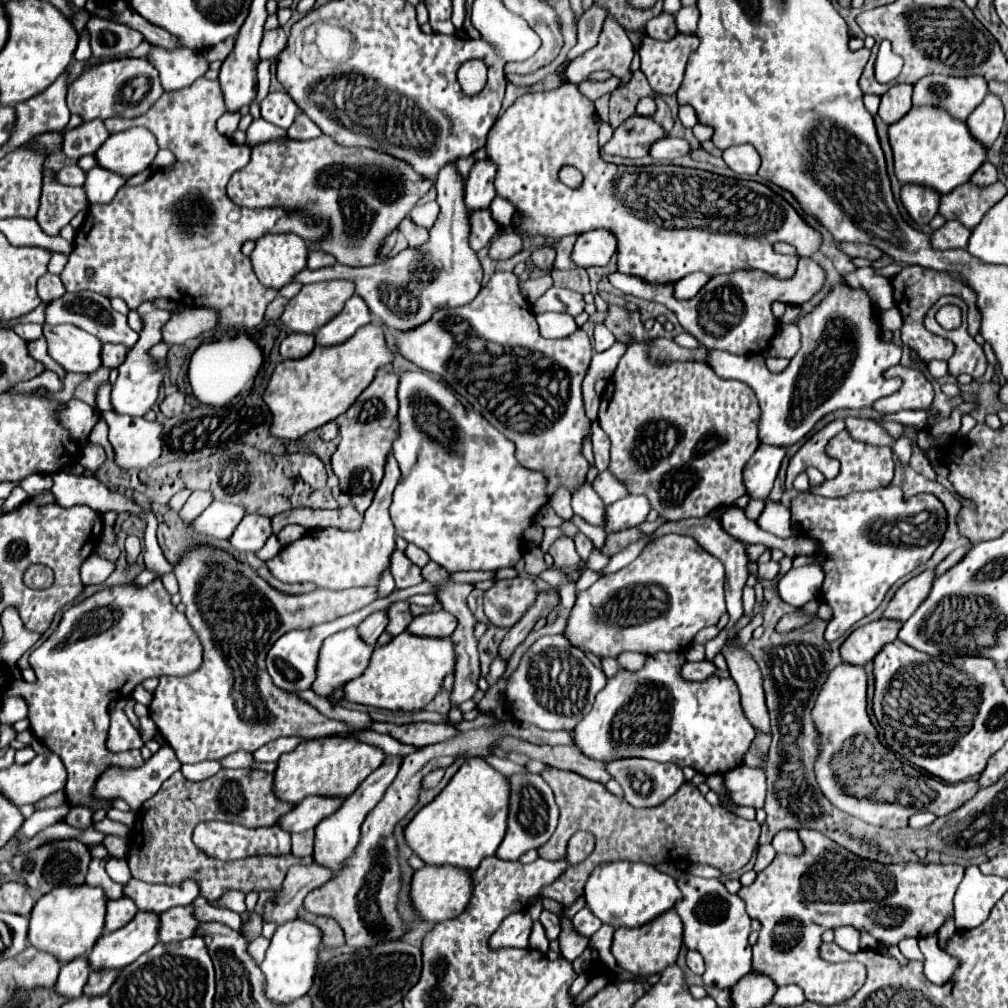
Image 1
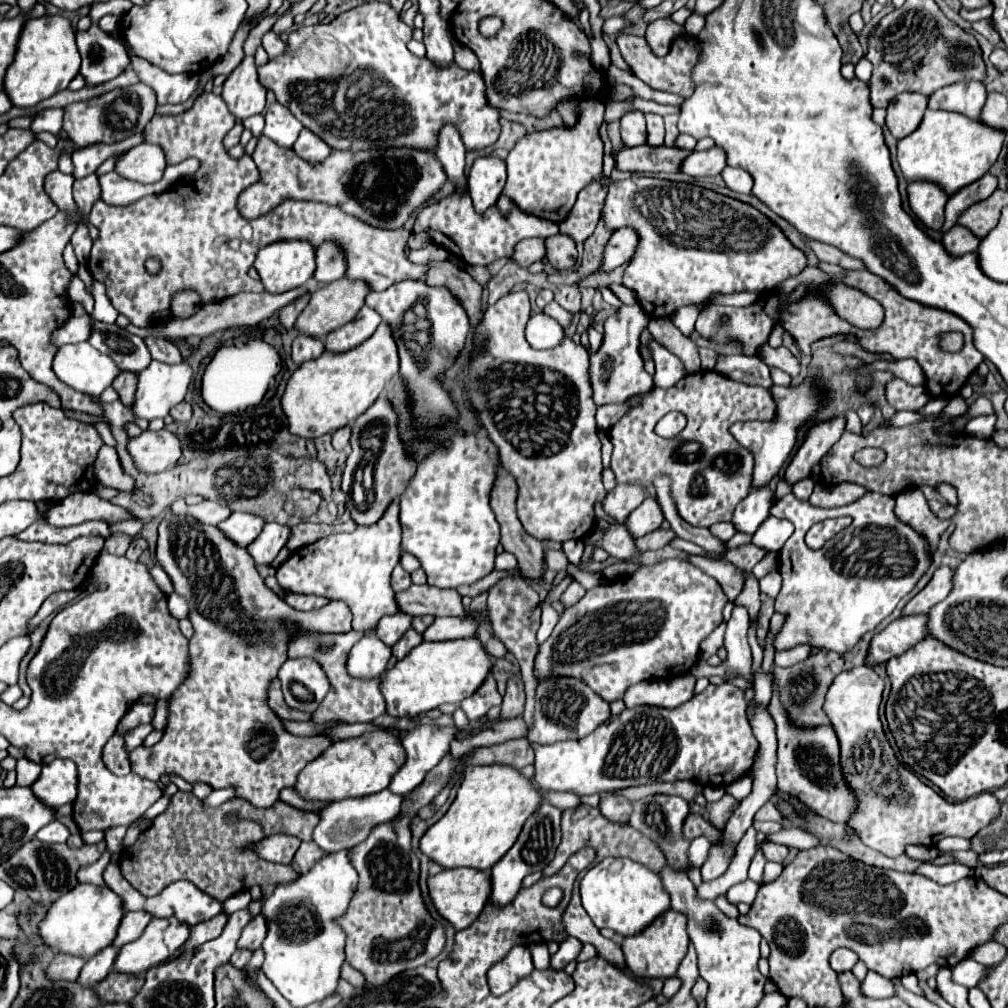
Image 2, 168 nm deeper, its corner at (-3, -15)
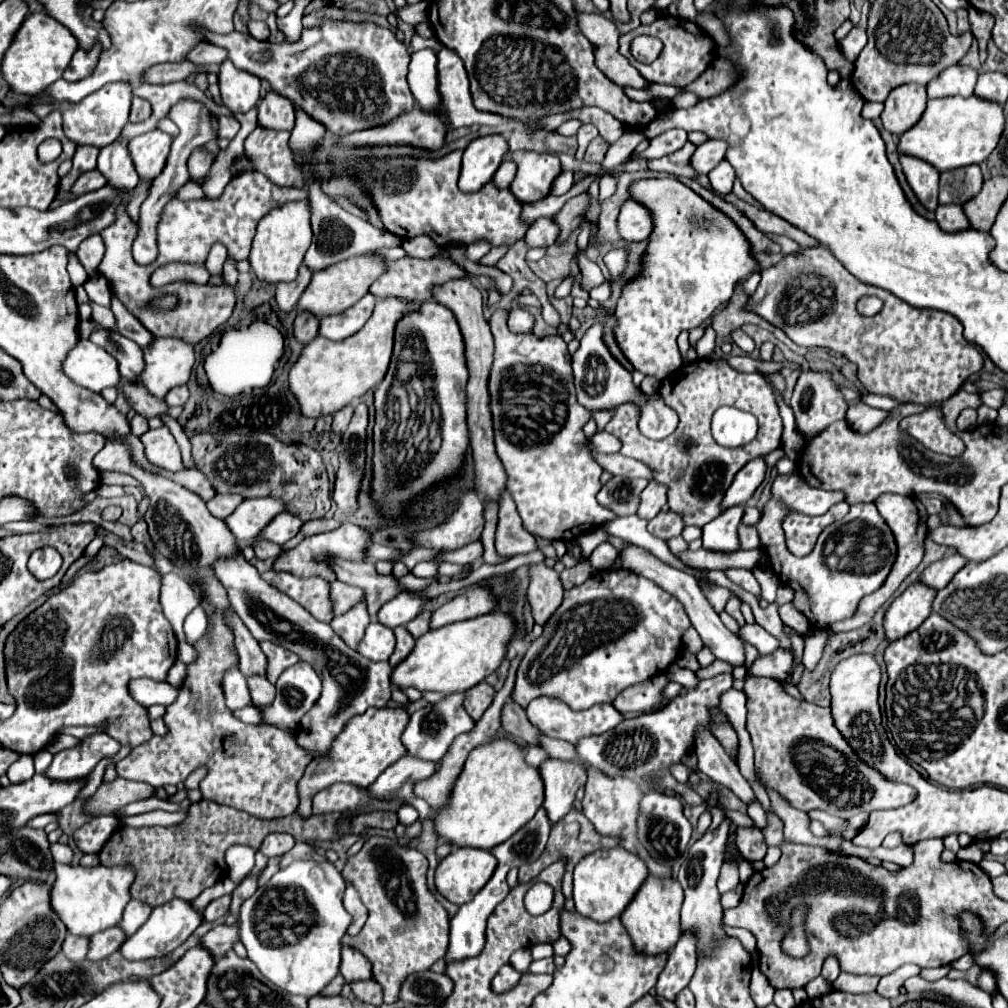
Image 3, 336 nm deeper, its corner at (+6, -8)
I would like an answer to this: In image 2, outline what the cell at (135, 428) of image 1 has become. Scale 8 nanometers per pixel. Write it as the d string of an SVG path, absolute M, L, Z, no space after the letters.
M162 428L162 430L146 430L140 436L128 440L128 454L134 460L134 466L144 474L164 472L176 466L180 458L180 442L178 438Z

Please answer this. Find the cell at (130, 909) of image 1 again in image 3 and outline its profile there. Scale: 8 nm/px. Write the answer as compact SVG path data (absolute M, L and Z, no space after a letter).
M131 899L129 905L125 907L125 913L123 913L123 921L121 921L121 929L127 933L127 935L133 935L151 915L151 907L145 905L143 901L137 901L137 899Z

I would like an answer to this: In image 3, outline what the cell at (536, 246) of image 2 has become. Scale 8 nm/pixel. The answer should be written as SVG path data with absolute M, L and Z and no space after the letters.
M553 217L537 219L527 229L527 235L525 235L529 247L549 247L557 241L557 237L559 237L559 229L557 229L557 223L553 221Z

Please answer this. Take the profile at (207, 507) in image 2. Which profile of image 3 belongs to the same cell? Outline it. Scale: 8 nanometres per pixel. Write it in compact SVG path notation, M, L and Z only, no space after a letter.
M217 495L207 503L207 509L217 517L217 519L225 519L229 517L229 513L233 513L233 509L237 509L237 505L245 501L245 497L237 497L237 495Z

